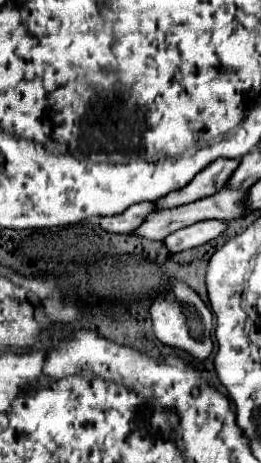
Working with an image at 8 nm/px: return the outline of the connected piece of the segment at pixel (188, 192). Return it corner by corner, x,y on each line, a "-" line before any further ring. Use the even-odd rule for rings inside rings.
216,159
210,167
206,167
206,171
200,171
190,185
172,191
170,195
166,195
164,199
156,201
156,205
160,209
170,209
170,207
180,207
192,201
198,201
202,197
214,195
214,191
220,191
222,187
228,185
230,175
236,171
238,167
238,159

